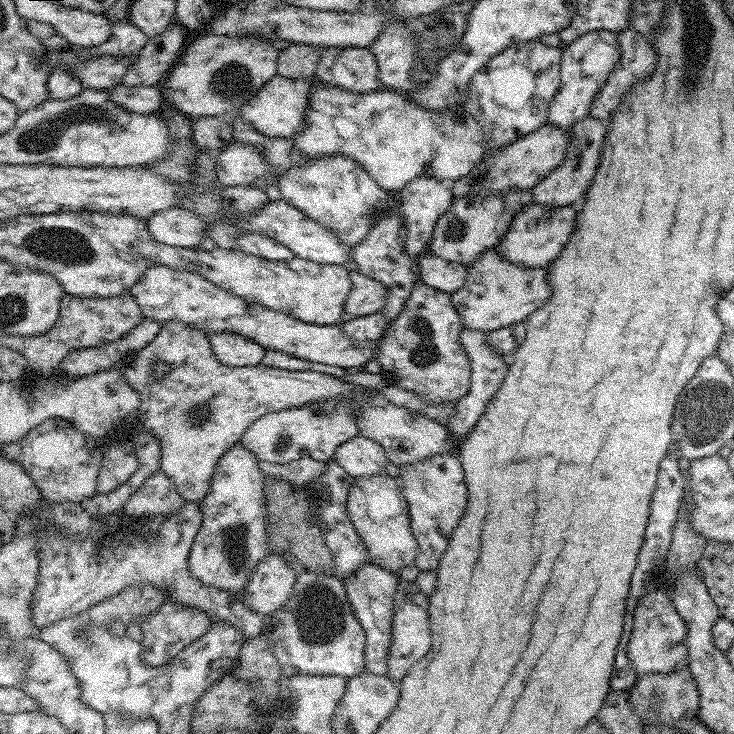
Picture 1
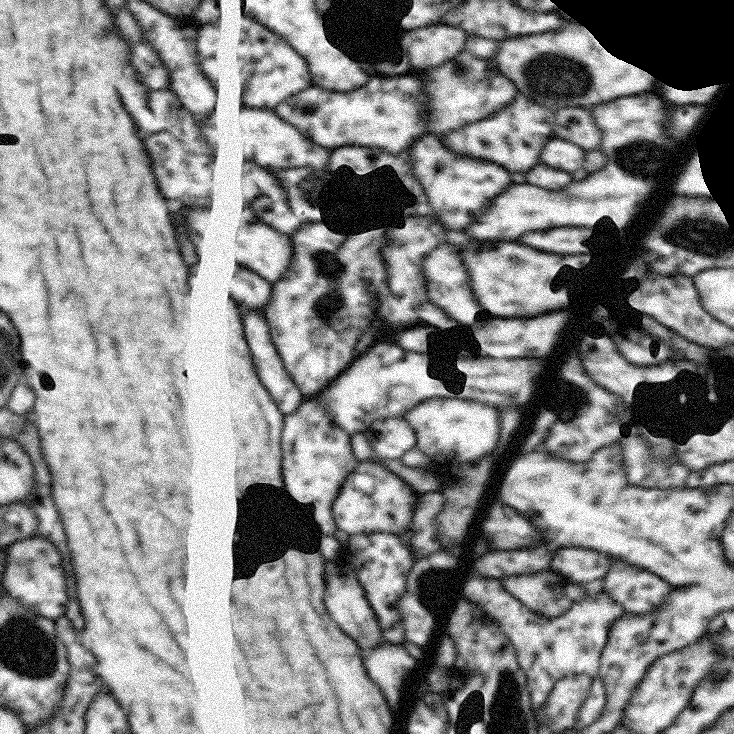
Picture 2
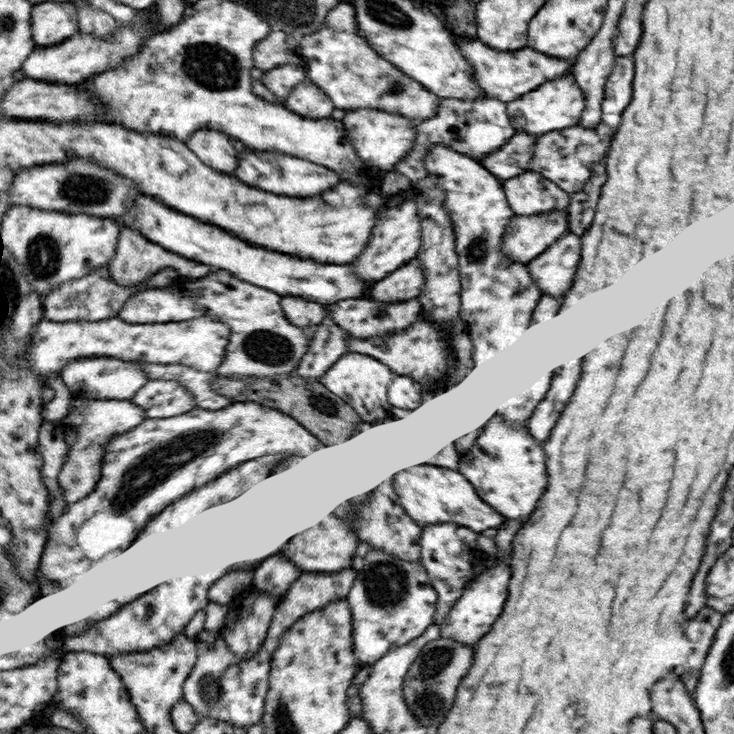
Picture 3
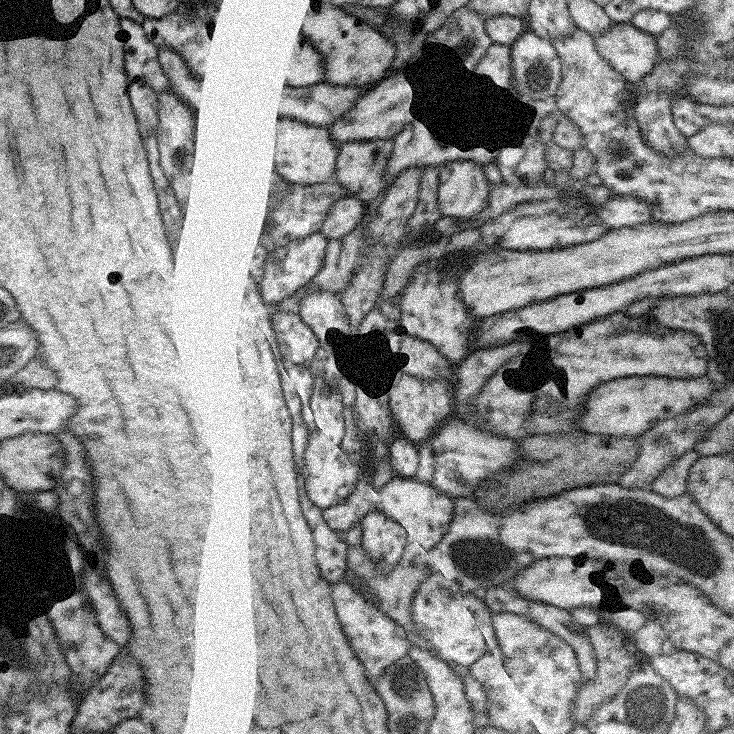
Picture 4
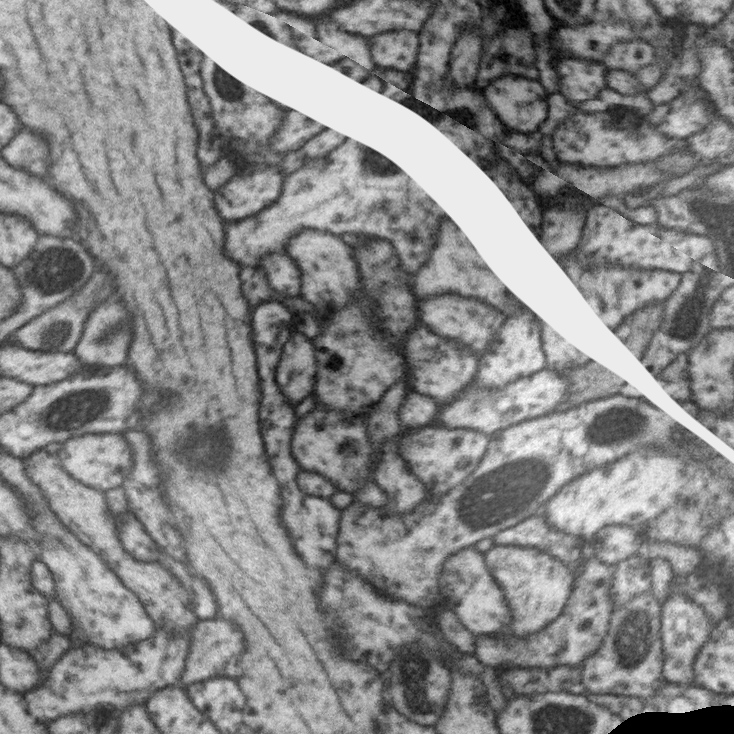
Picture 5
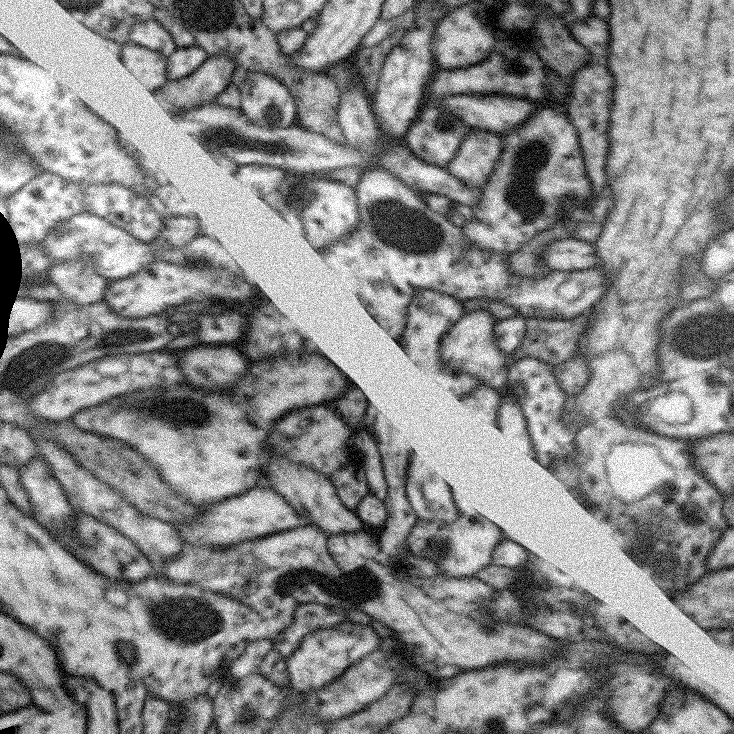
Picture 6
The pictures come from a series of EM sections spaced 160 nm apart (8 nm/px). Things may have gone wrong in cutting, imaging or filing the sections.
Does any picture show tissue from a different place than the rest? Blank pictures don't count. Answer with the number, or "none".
none

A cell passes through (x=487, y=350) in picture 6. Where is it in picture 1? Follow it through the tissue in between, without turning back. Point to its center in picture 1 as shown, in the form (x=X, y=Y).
(x=497, y=296)

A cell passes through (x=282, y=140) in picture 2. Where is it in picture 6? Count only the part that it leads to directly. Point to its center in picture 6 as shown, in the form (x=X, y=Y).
(x=477, y=160)

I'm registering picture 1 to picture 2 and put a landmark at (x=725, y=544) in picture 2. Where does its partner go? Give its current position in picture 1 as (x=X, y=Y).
(x=26, y=571)

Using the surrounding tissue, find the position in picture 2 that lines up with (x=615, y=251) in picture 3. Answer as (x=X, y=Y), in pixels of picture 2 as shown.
(x=157, y=277)

